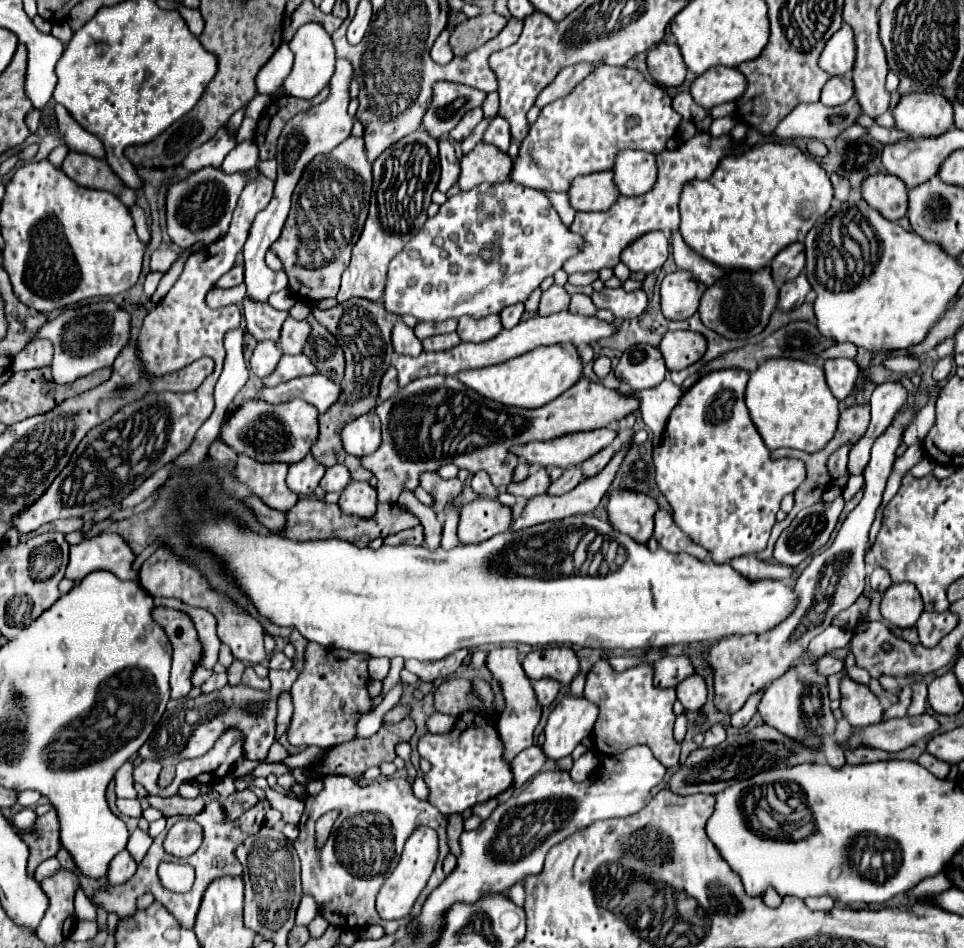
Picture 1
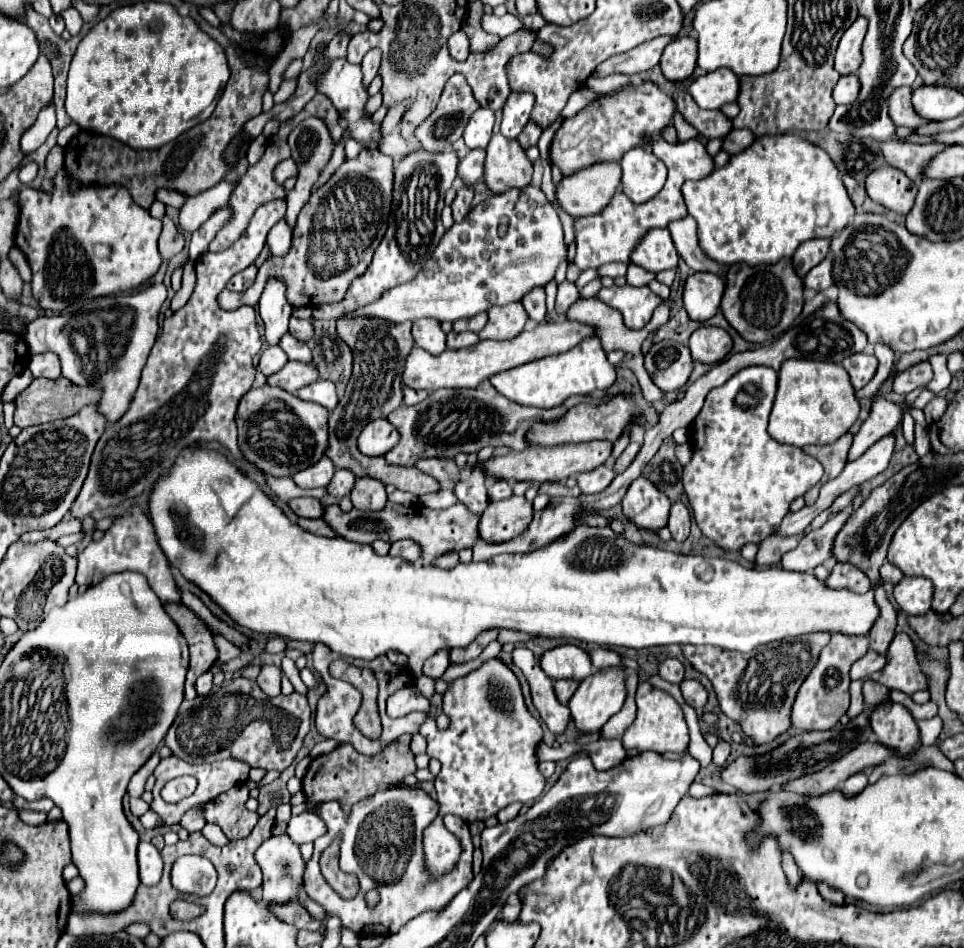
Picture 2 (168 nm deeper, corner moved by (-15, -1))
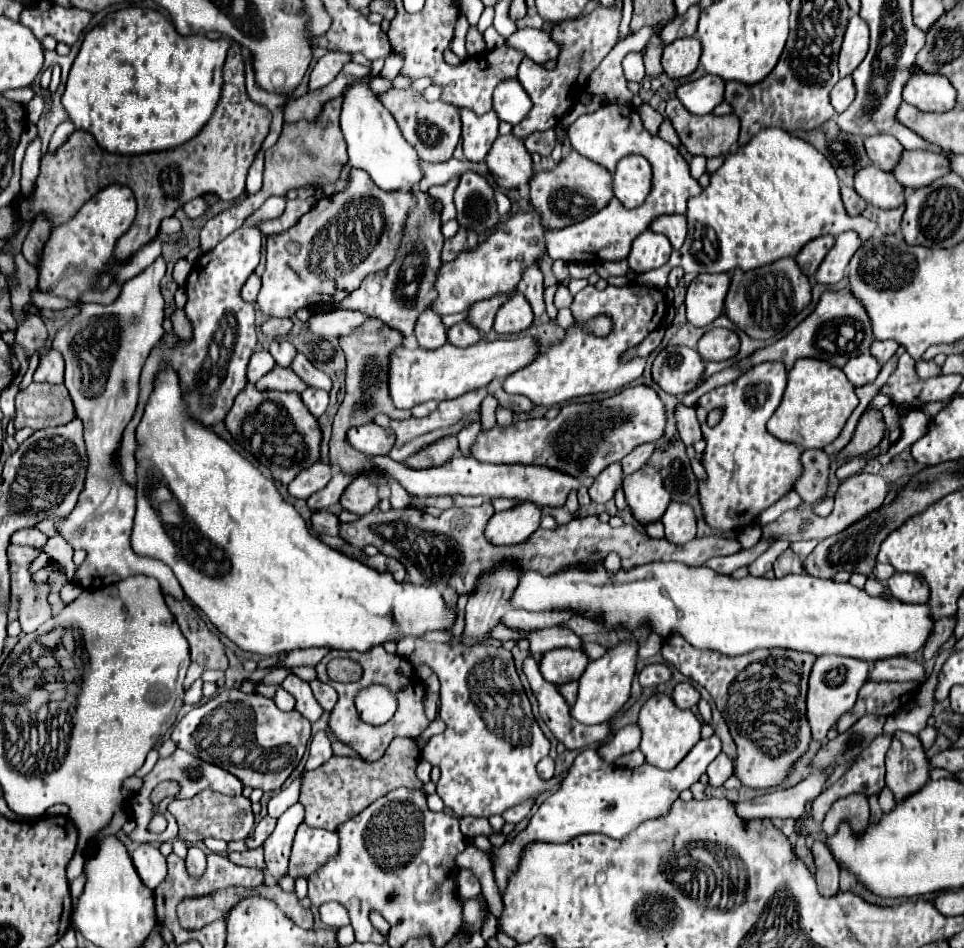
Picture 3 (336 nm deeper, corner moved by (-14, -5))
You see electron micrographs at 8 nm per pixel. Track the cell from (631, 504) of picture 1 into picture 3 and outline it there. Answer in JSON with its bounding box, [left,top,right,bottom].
[622,465,670,525]

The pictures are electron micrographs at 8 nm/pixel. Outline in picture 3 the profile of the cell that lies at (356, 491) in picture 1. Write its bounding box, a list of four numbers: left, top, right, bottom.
[340,475,378,515]

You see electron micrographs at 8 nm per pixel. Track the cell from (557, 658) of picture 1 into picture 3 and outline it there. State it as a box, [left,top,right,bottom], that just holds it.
[540,647,588,685]

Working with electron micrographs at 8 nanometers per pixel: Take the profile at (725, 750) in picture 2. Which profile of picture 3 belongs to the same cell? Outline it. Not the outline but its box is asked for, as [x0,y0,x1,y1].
[706,753,734,787]

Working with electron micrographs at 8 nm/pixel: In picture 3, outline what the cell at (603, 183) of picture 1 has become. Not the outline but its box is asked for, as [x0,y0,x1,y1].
[530,149,612,231]

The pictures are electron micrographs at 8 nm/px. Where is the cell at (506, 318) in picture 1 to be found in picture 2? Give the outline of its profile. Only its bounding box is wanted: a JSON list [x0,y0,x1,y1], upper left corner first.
[521,289,547,323]

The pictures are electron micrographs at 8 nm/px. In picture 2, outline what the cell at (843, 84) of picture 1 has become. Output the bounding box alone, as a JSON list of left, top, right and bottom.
[833,75,859,103]

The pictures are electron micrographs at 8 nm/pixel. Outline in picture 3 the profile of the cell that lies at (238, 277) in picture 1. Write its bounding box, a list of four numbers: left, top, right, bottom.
[242,273,260,303]

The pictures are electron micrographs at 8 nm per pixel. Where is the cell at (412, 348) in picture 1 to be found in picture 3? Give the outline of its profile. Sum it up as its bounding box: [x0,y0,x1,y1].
[416,309,446,349]

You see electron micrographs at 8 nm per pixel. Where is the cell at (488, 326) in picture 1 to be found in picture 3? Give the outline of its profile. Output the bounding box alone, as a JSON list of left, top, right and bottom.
[494,293,534,335]

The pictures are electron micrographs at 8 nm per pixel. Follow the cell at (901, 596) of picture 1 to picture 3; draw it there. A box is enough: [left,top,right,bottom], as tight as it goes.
[888,573,930,603]

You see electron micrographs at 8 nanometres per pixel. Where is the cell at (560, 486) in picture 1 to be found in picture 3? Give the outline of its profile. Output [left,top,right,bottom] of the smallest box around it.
[588,463,622,503]

